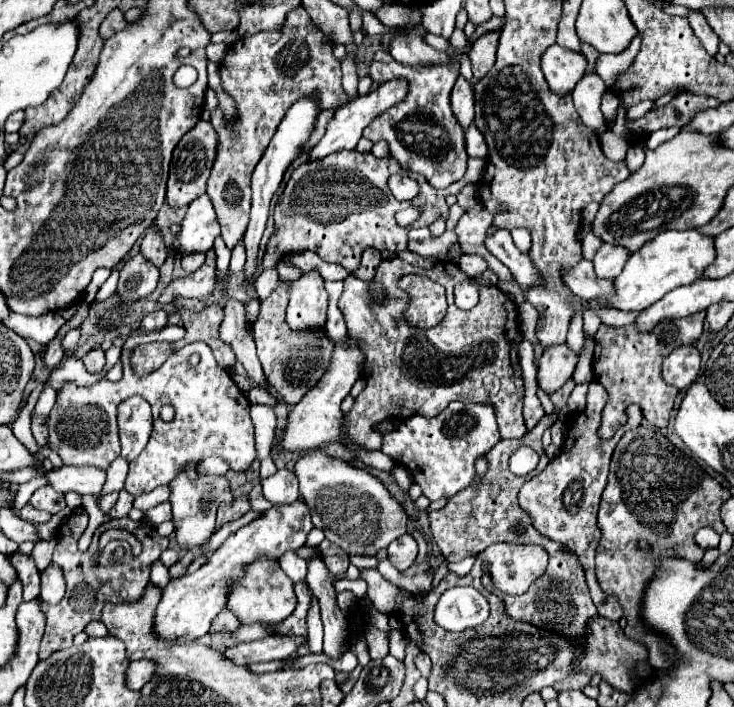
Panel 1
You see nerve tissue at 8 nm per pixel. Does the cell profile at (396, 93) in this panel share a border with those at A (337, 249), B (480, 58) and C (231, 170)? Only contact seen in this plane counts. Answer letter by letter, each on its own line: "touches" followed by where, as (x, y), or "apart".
A: touches (331, 153)
B: apart
C: touches (344, 105)

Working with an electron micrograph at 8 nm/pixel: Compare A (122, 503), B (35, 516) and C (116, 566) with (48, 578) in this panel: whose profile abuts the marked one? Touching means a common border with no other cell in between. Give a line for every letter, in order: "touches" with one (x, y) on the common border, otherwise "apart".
A: apart
B: apart
C: touches (64, 589)

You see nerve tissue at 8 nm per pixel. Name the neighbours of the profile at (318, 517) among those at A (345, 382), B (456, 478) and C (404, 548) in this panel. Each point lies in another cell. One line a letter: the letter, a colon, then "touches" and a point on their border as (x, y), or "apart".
A: touches (310, 449)
B: apart
C: touches (396, 539)

